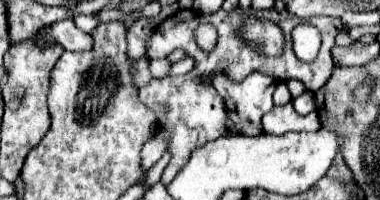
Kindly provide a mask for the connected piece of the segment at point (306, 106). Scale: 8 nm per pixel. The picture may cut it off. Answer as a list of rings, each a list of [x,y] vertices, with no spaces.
[[[306,91],[304,95],[296,97],[296,99],[292,101],[292,105],[294,105],[294,111],[296,111],[298,115],[308,115],[310,111],[314,111],[314,95],[312,95],[310,91]]]

